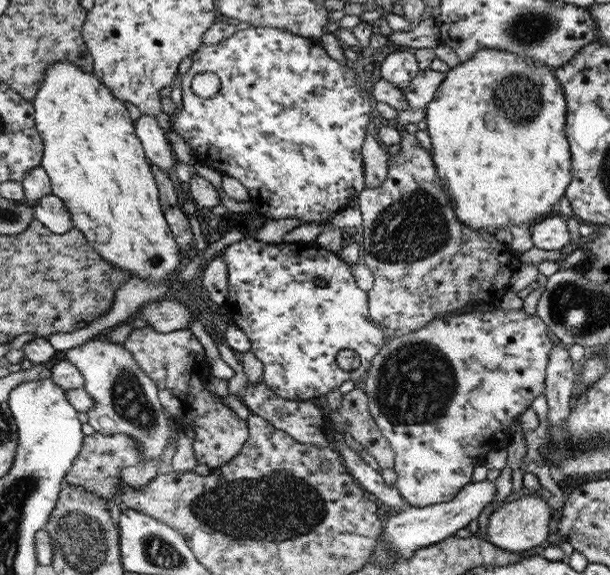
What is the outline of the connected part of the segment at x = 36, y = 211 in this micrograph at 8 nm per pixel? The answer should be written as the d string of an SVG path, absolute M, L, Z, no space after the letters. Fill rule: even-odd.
M52 193L37 200L36 204L30 204L33 207L33 218L38 222L45 223L51 231L56 234L64 234L72 230L72 221L69 210L65 203Z

